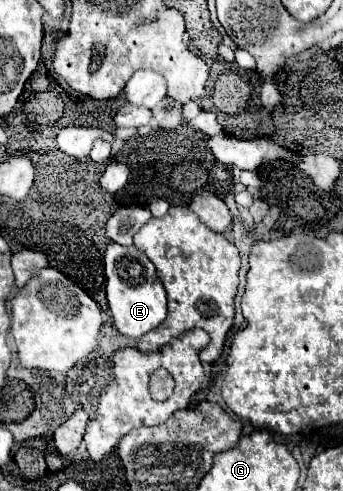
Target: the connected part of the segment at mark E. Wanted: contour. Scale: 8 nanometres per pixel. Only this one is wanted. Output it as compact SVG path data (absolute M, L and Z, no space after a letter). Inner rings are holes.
M109 242L105 250L105 276L107 276L107 304L113 316L113 324L119 334L129 338L141 338L143 334L155 330L167 316L165 288L155 274L153 262L135 246L121 246Z

